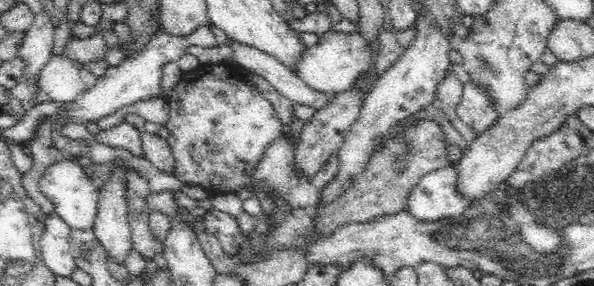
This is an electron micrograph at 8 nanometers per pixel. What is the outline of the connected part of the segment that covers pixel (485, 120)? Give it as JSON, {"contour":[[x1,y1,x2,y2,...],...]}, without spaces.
{"contour":[[472,81,464,84,462,98,456,106,456,113,476,134,487,130,497,120,499,114,485,89]]}

